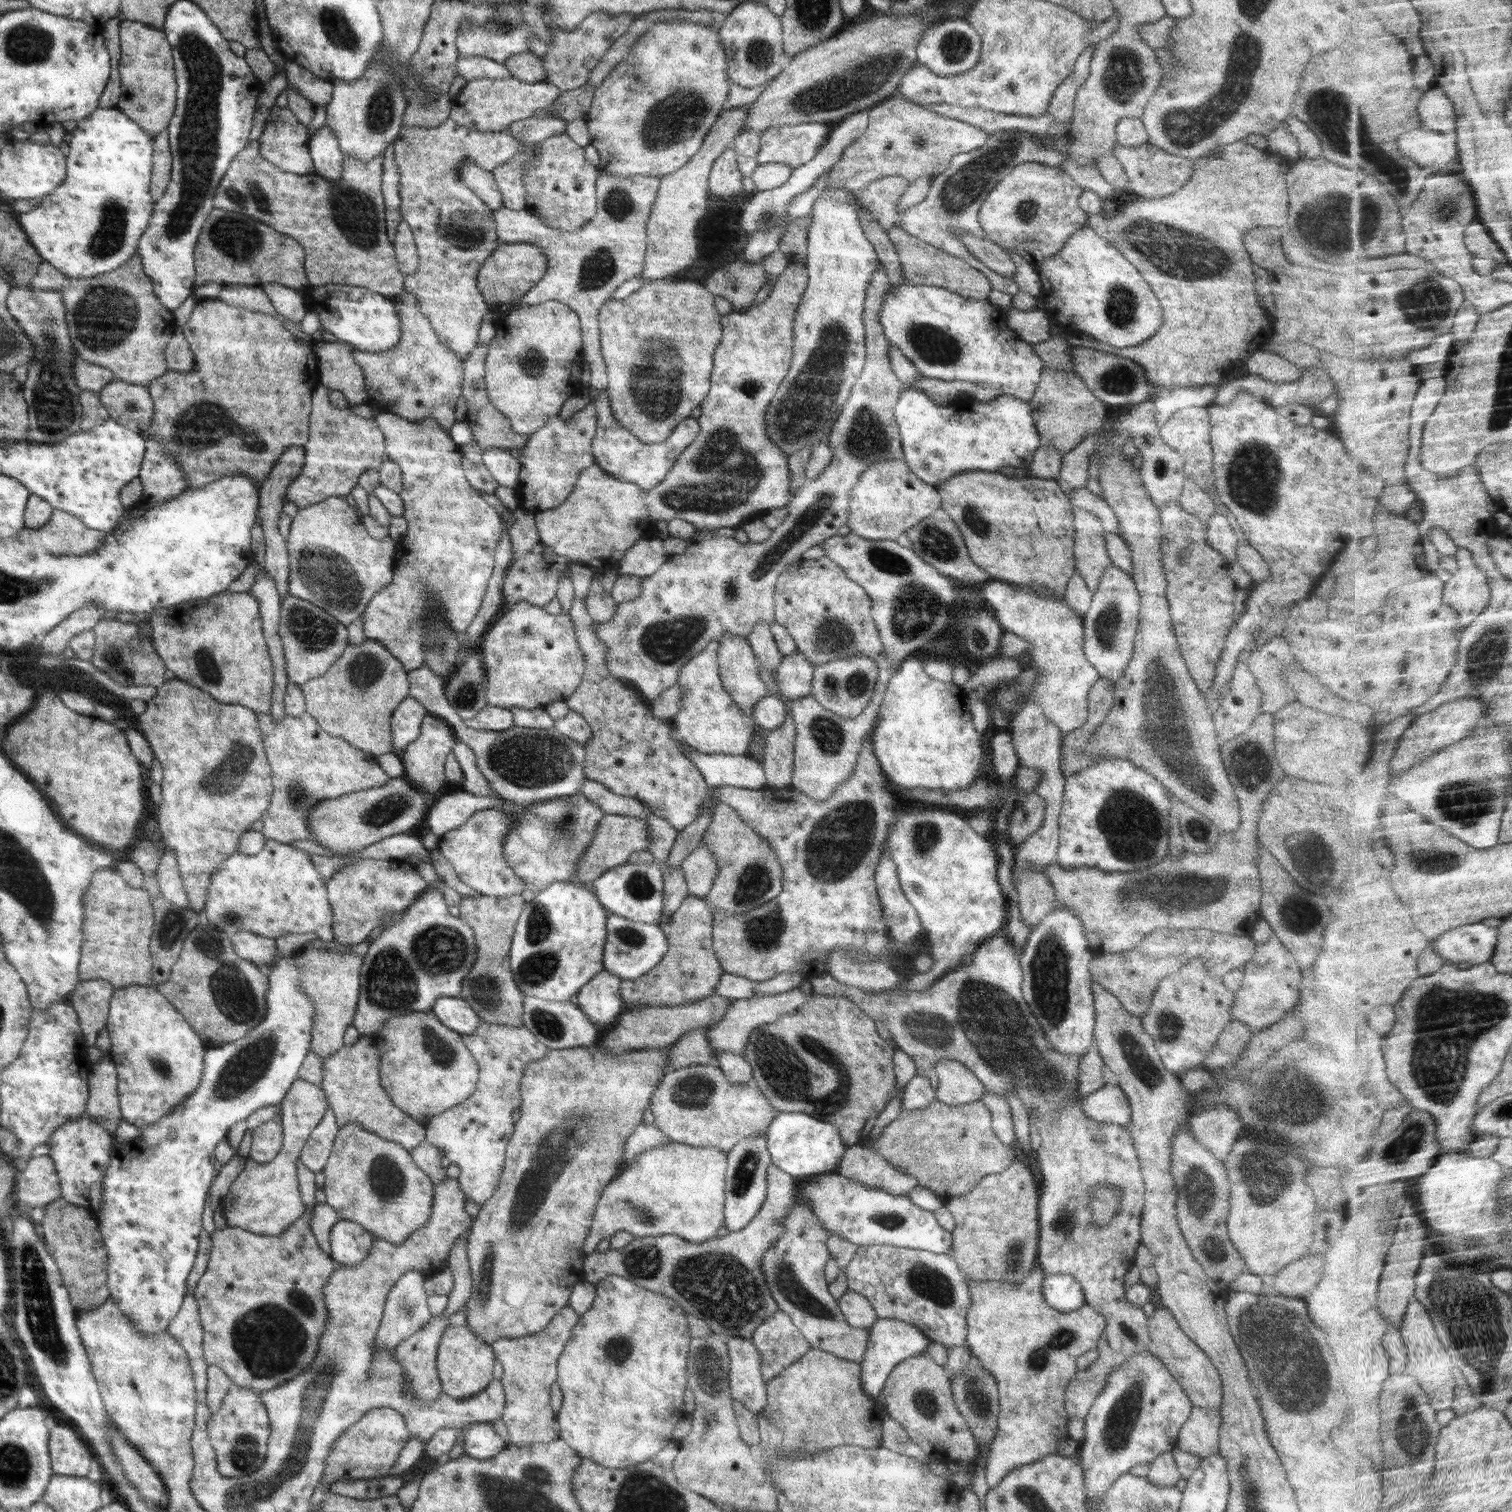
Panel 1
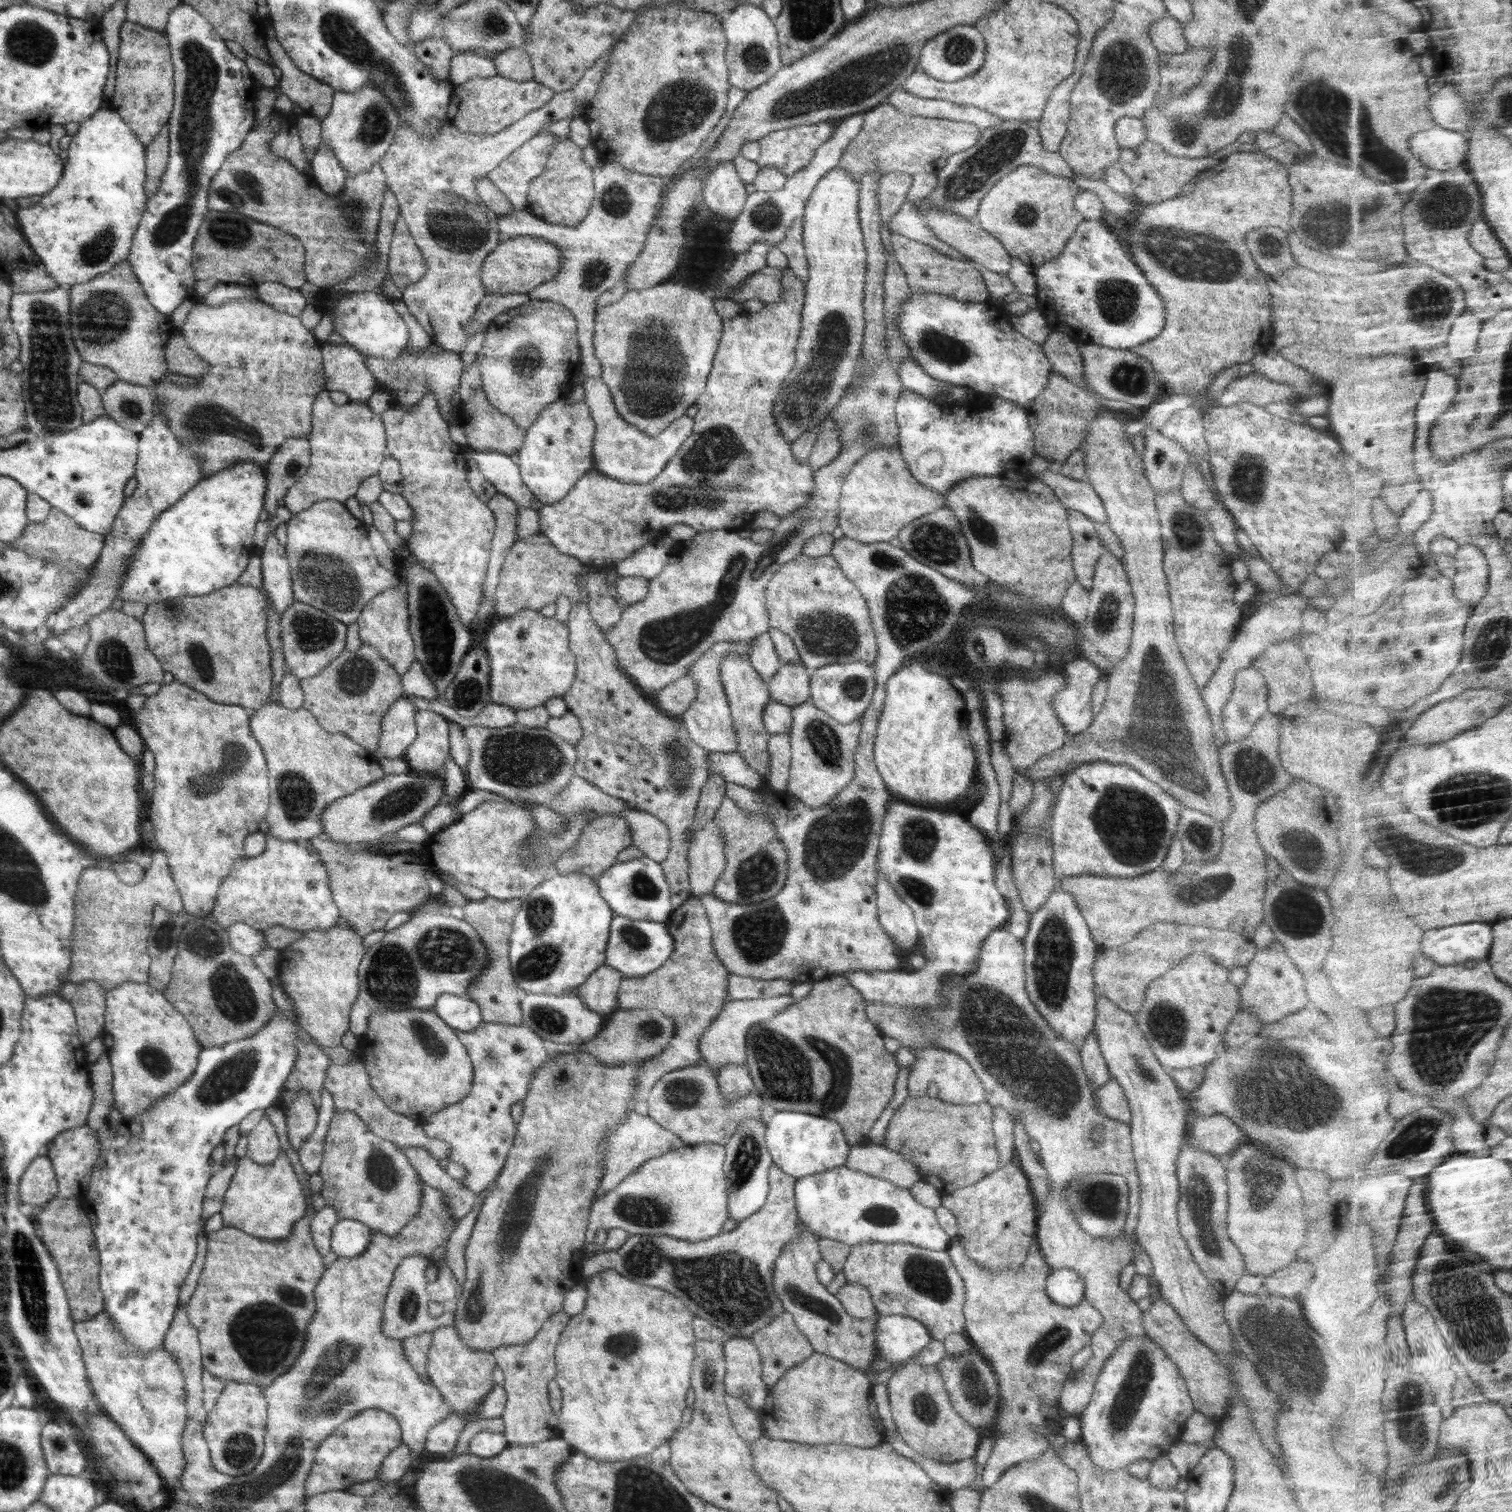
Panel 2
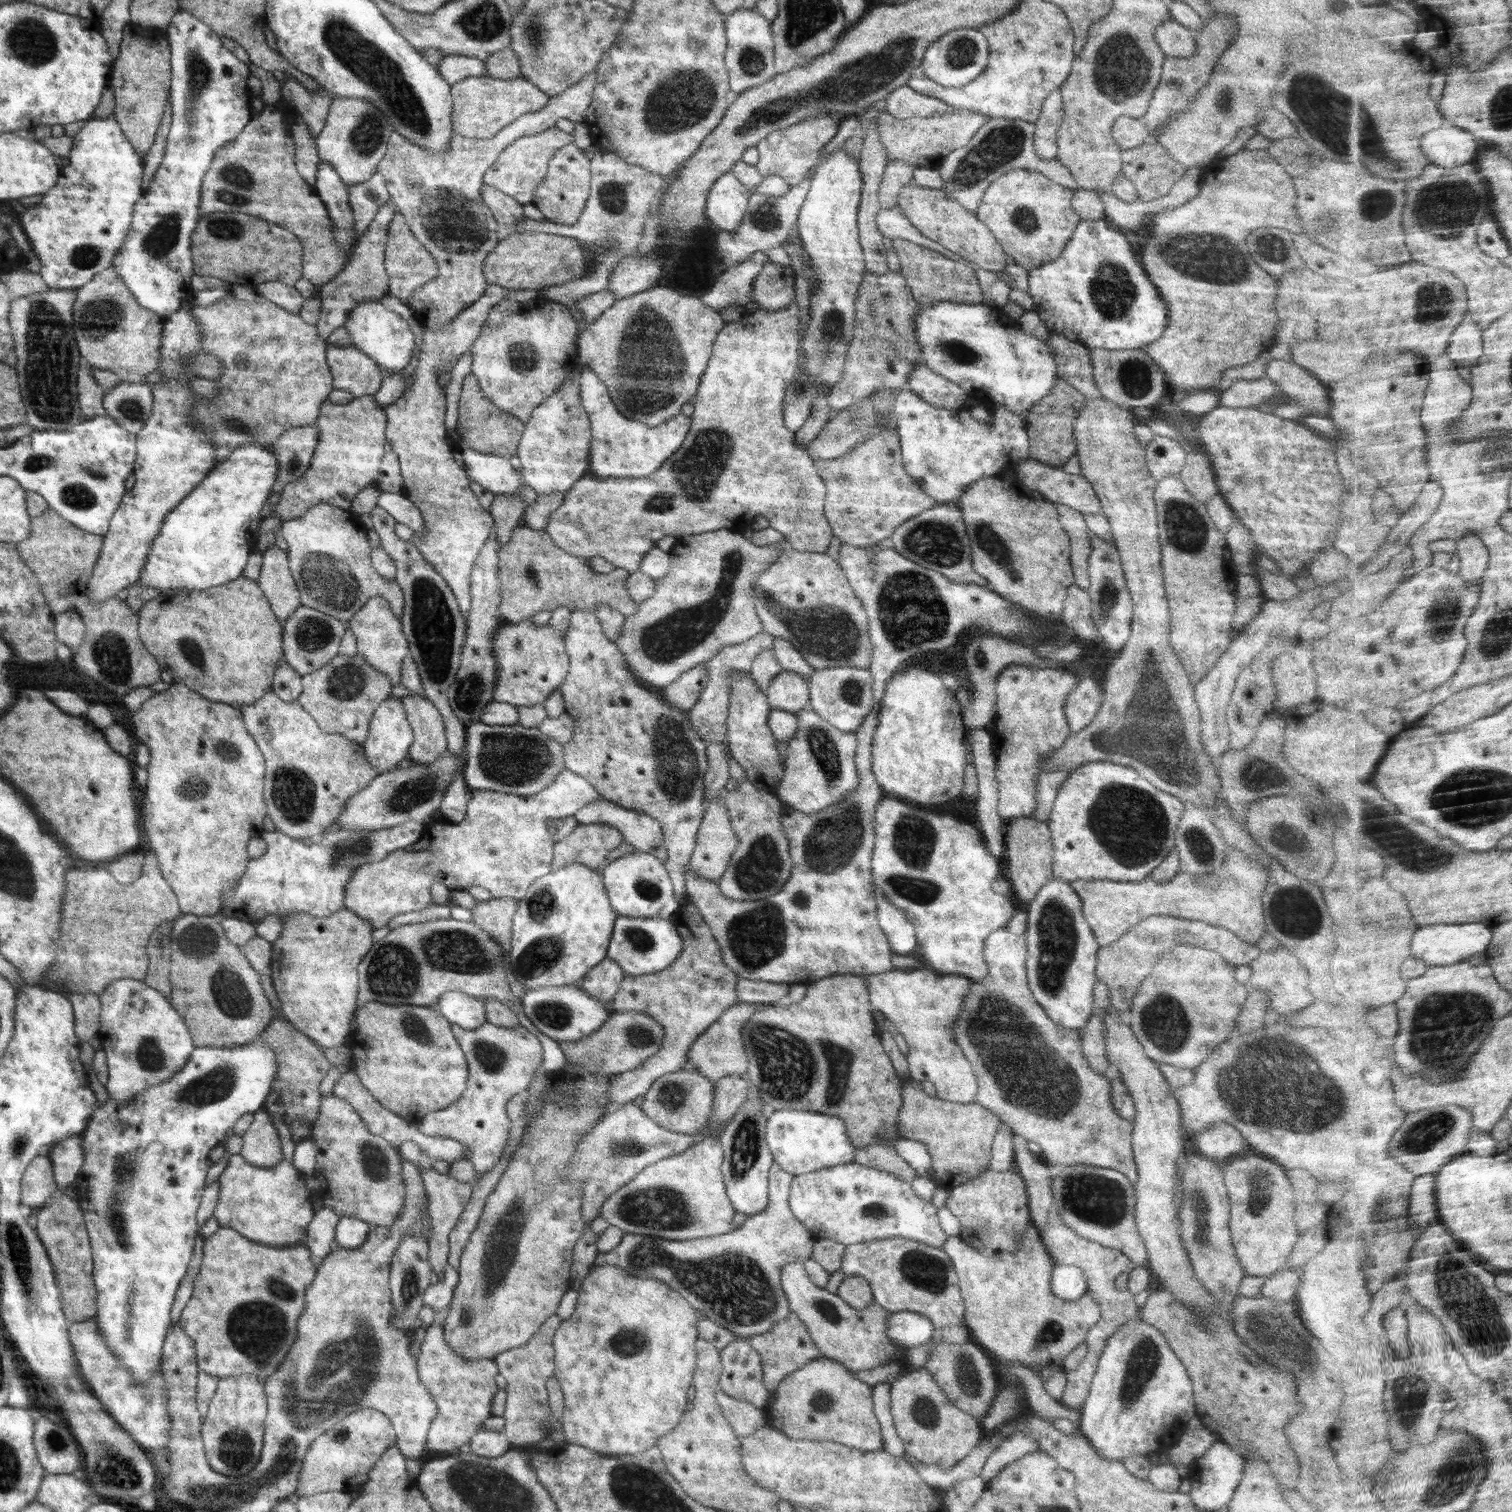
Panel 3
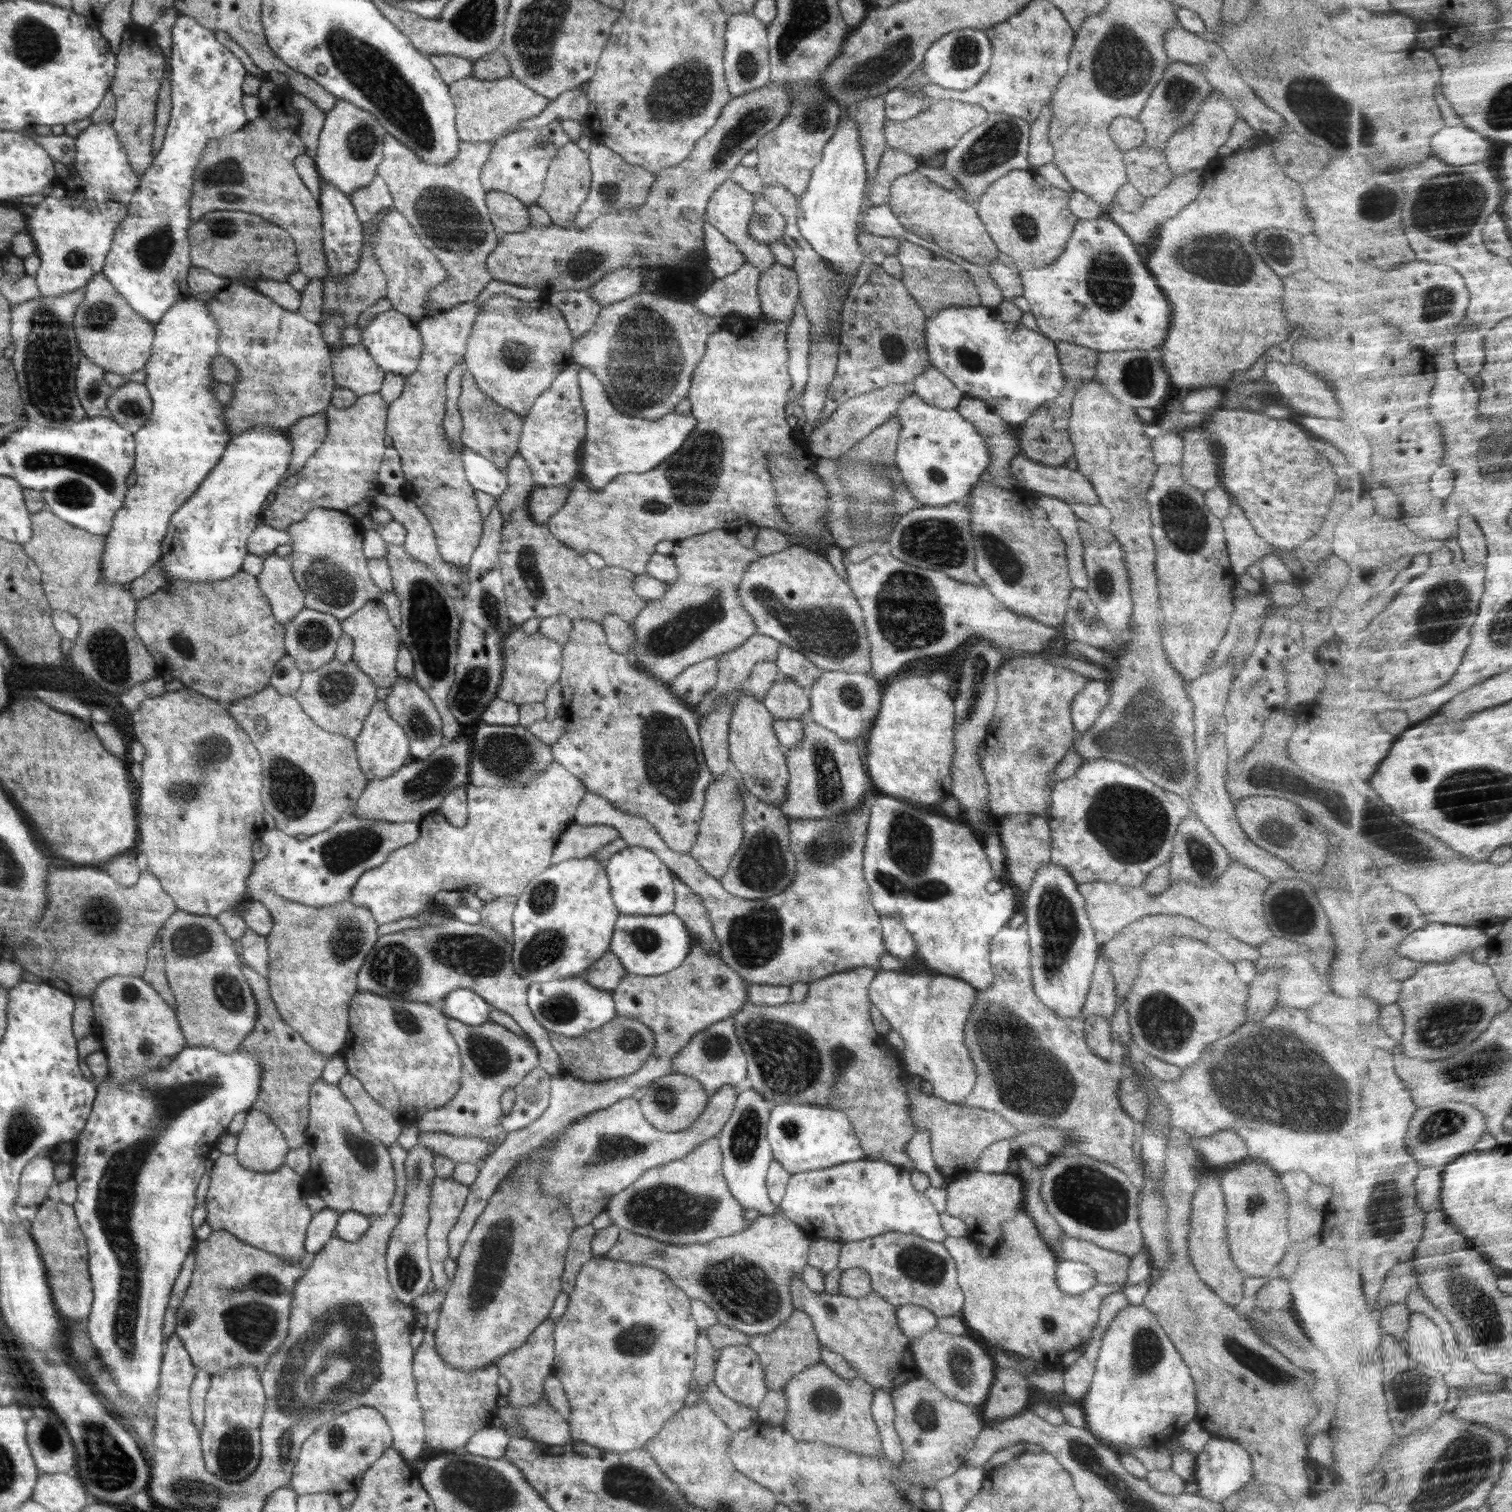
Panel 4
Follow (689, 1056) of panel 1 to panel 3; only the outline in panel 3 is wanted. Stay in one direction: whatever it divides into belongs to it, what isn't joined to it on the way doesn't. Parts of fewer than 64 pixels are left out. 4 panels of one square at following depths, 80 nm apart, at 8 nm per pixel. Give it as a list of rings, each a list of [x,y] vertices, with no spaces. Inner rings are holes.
[[[692,903],[687,909],[679,908],[673,918],[676,932],[682,939],[680,956],[676,958],[676,962],[670,964],[666,970],[651,975],[626,974],[613,998],[614,1012],[648,1013],[663,1026],[665,1037],[656,1054],[649,1056],[634,1070],[613,1076],[611,1088],[607,1092],[610,1111],[633,1103],[640,1096],[644,1097],[651,1084],[661,1076],[687,1067],[688,1051],[692,1043],[728,1007],[740,1002],[736,996],[736,981],[739,976],[724,965],[718,943],[698,907]]]

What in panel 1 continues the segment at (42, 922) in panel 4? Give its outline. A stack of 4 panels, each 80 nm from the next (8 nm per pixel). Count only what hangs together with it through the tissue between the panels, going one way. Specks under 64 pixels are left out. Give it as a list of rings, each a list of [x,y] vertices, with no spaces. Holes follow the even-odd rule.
[[[163,849],[160,856],[160,865],[157,870],[158,888],[166,902],[178,907],[188,908],[191,906],[184,890],[182,877],[180,876],[174,852]],[[114,869],[96,871],[84,896],[84,934],[81,946],[79,979],[102,979],[114,988],[128,985],[150,986],[153,968],[149,937],[153,931],[153,906],[145,888],[132,888]]]

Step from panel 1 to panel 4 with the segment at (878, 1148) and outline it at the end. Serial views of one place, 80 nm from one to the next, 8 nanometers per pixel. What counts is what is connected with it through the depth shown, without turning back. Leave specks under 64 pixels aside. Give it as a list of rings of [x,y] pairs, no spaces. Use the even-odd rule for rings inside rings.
[[[907,1075],[906,1080],[910,1084],[907,1097],[910,1098],[911,1119],[916,1129],[925,1128],[930,1133],[931,1151],[936,1168],[945,1176],[948,1183],[954,1178],[974,1172],[977,1158],[987,1146],[997,1140],[1013,1138],[1017,1133],[1017,1128],[1013,1124],[995,1112],[948,1103],[934,1095],[922,1093],[919,1086],[921,1078],[918,1076]]]

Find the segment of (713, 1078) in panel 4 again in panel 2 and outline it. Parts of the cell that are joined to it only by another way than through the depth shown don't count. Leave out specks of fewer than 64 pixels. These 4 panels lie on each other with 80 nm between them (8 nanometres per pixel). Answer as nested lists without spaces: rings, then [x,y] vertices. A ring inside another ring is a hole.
[[[794,982],[790,993],[772,998],[759,998],[750,1000],[728,1000],[720,1014],[708,1025],[699,1040],[699,1051],[702,1063],[706,1063],[713,1071],[718,1072],[727,1064],[744,1065],[747,1059],[746,1035],[751,1026],[772,1018],[775,1014],[782,1013],[794,1001],[799,1001],[812,990],[813,983]]]

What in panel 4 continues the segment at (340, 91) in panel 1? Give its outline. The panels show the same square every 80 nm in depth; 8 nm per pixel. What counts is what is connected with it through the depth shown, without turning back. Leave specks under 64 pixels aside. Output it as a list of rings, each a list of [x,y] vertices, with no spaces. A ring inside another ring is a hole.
[[[337,99],[325,113],[319,134],[315,163],[322,183],[332,183],[348,198],[357,188],[368,186],[377,175],[377,166],[383,159],[384,136],[387,132],[380,121],[351,102]]]

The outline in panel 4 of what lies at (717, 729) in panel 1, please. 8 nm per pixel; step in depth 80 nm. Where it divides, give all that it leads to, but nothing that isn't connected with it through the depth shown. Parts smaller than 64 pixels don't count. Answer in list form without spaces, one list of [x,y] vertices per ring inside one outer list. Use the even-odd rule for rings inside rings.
[[[753,634],[742,646],[719,655],[716,686],[709,690],[699,704],[694,708],[700,716],[706,716],[713,708],[715,700],[744,683],[750,676],[752,667],[760,661],[774,663],[781,643],[773,638]]]

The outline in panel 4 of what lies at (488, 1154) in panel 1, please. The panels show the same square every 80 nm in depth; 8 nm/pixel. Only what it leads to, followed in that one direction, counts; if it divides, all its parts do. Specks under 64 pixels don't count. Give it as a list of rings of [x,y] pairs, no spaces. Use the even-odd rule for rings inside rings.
[[[447,1018],[447,1025],[458,1045],[462,1059],[462,1074],[460,1088],[450,1103],[440,1108],[424,1112],[419,1116],[417,1127],[420,1132],[444,1132],[452,1136],[477,1136],[485,1138],[487,1142],[502,1141],[504,1136],[503,1126],[500,1118],[503,1115],[500,1099],[508,1088],[514,1088],[523,1078],[539,1064],[539,1052],[534,1045],[531,1045],[526,1037],[518,1036],[510,1032],[504,1026],[488,1020],[480,1026],[468,1026],[454,1018]]]

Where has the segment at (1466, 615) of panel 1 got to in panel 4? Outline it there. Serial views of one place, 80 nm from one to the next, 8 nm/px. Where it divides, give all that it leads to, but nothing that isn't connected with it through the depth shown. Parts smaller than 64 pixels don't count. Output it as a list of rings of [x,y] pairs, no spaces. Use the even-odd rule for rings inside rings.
[[[1463,514],[1460,519],[1459,541],[1465,552],[1465,560],[1471,564],[1487,562],[1489,542],[1482,525],[1473,514]]]

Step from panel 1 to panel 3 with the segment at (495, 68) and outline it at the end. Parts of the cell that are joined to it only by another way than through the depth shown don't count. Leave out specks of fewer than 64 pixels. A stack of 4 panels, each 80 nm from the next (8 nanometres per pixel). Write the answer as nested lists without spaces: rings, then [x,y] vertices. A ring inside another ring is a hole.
[[[444,55],[439,62],[438,72],[449,85],[456,84],[468,77],[484,76],[485,64],[479,58],[468,55]]]

